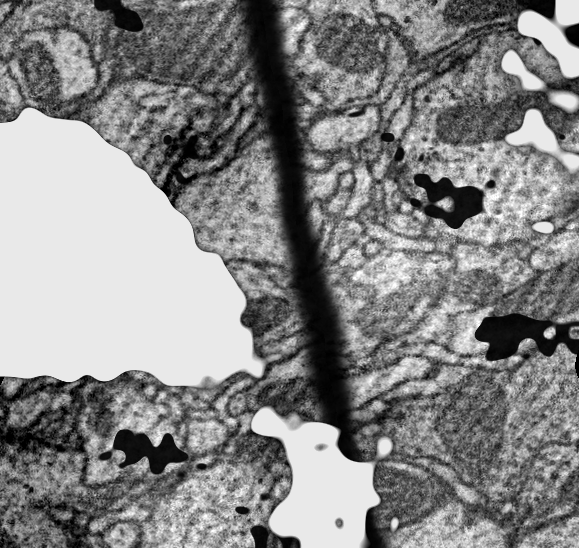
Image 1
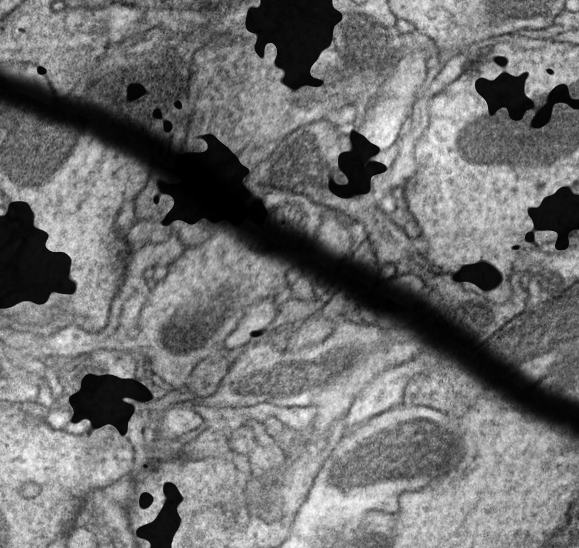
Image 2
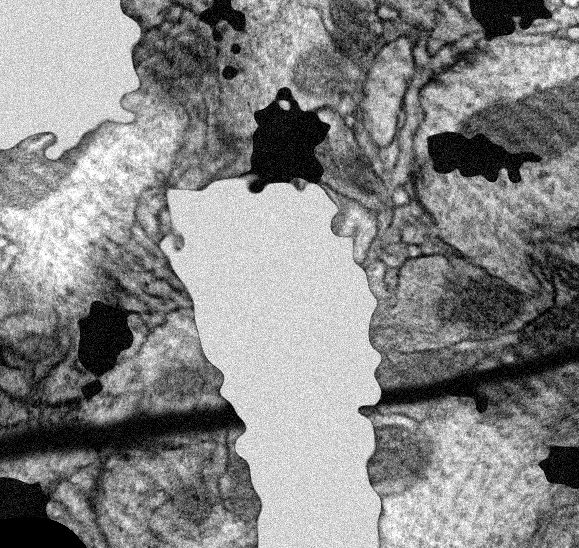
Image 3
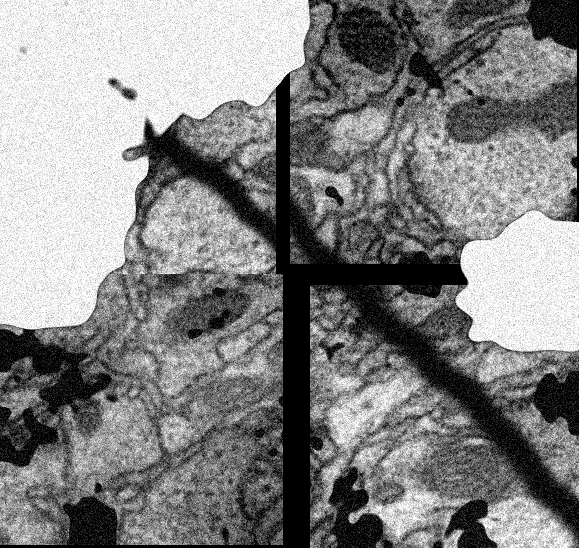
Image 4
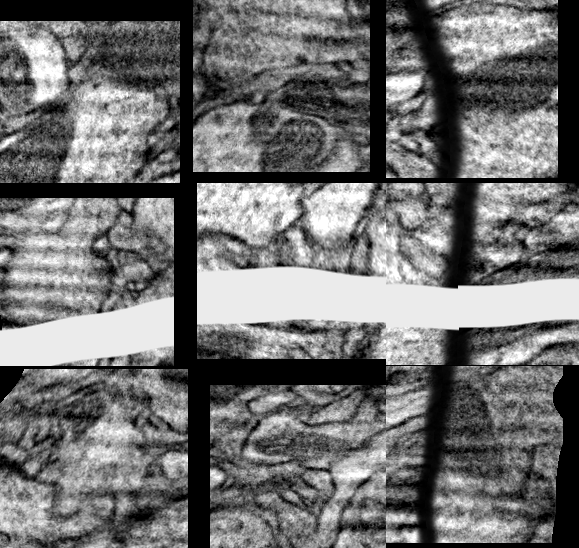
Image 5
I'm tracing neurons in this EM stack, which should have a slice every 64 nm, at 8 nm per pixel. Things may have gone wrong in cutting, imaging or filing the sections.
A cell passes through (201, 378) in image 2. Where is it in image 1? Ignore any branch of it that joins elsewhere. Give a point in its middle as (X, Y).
(239, 402)

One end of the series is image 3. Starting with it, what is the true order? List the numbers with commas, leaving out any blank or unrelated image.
3, 2, 5, 1, 4

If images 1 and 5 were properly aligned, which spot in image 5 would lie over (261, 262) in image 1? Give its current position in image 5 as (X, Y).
(226, 236)

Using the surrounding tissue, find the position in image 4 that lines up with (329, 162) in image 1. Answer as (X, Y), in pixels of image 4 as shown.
(346, 161)

